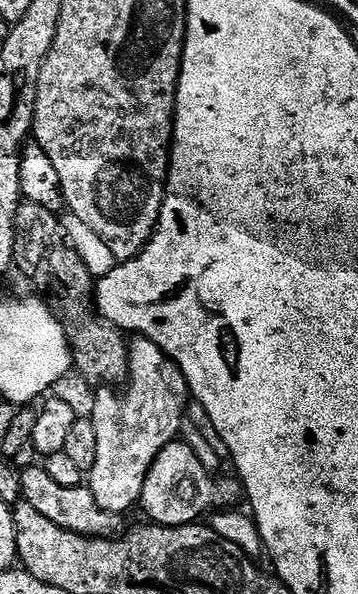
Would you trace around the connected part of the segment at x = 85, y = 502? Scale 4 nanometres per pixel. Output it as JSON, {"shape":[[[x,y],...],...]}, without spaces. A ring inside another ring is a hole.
{"shape":[[[43,466],[22,469],[19,472],[19,481],[25,503],[33,506],[37,514],[43,514],[45,518],[49,518],[49,522],[53,522],[59,528],[69,530],[73,534],[100,538],[115,538],[124,531],[124,517],[117,512],[101,510],[101,506],[97,506],[97,500],[93,498],[90,487],[60,486],[57,482],[53,482],[53,478],[49,478],[47,469]]]}

